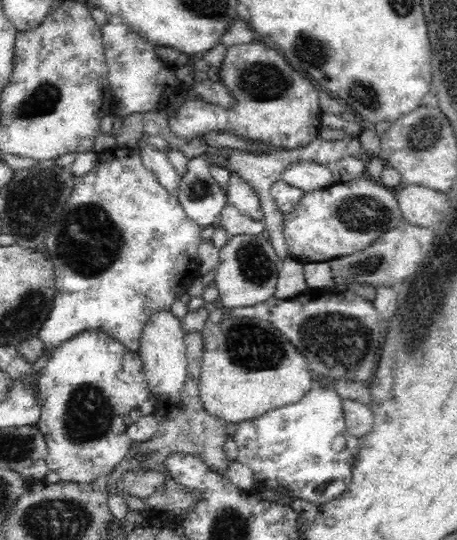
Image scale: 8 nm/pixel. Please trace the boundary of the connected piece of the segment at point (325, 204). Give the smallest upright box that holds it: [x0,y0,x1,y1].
[284,176,403,264]

